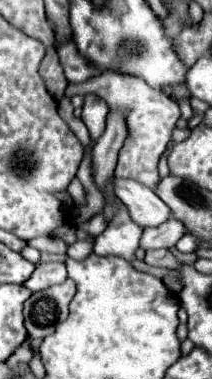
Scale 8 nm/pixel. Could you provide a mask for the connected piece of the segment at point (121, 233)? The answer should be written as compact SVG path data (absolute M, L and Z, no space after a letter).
M121 209L117 217L111 221L111 225L95 237L95 247L93 253L97 255L119 255L127 261L135 261L135 251L139 248L141 239L141 229L137 223L131 221L129 213Z

